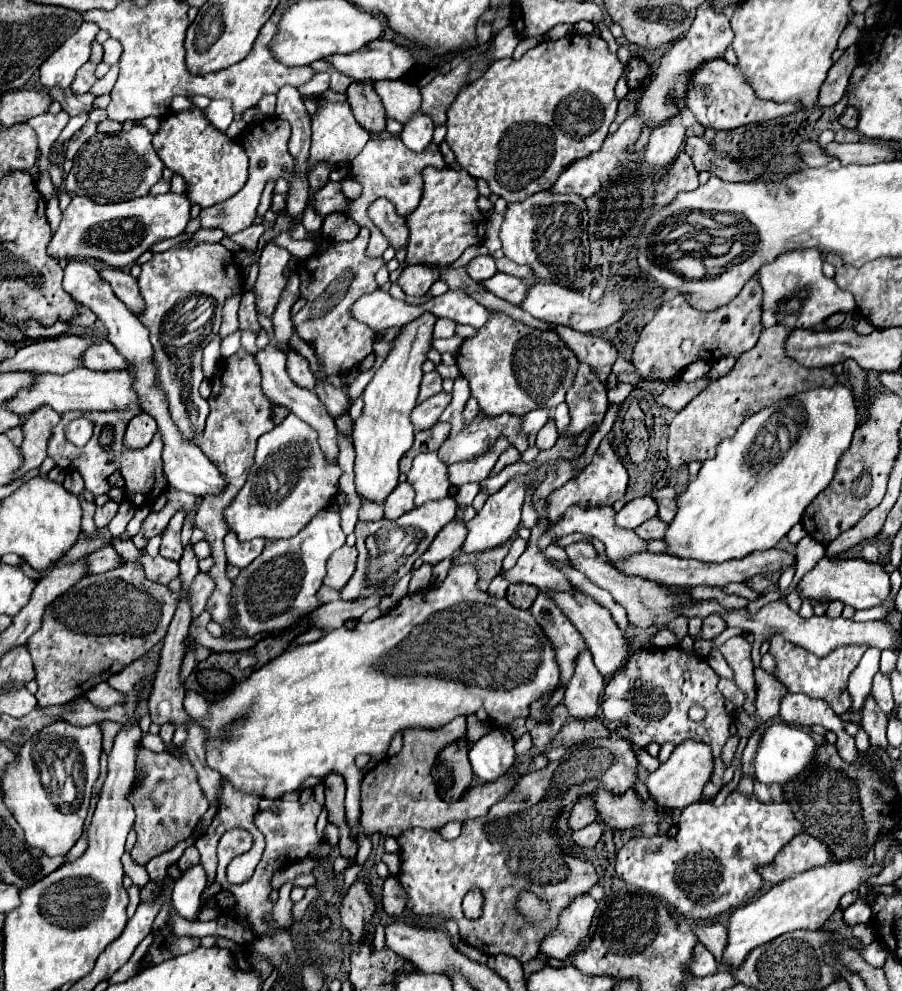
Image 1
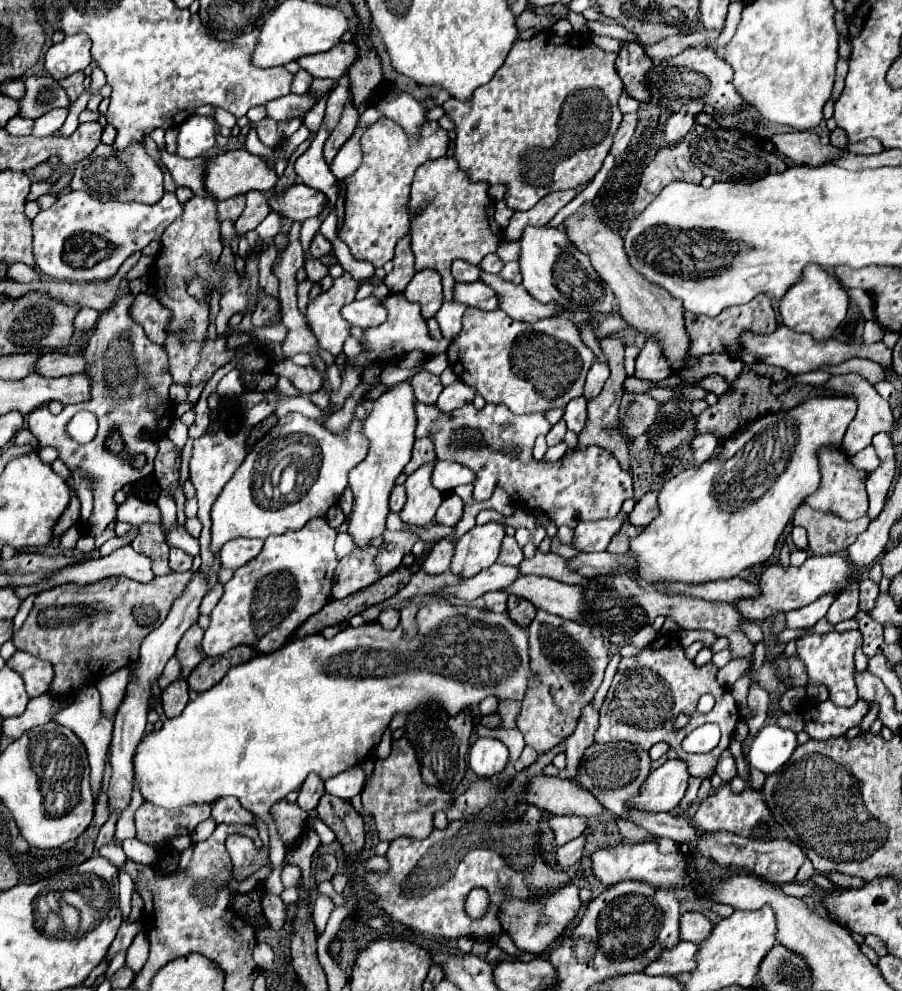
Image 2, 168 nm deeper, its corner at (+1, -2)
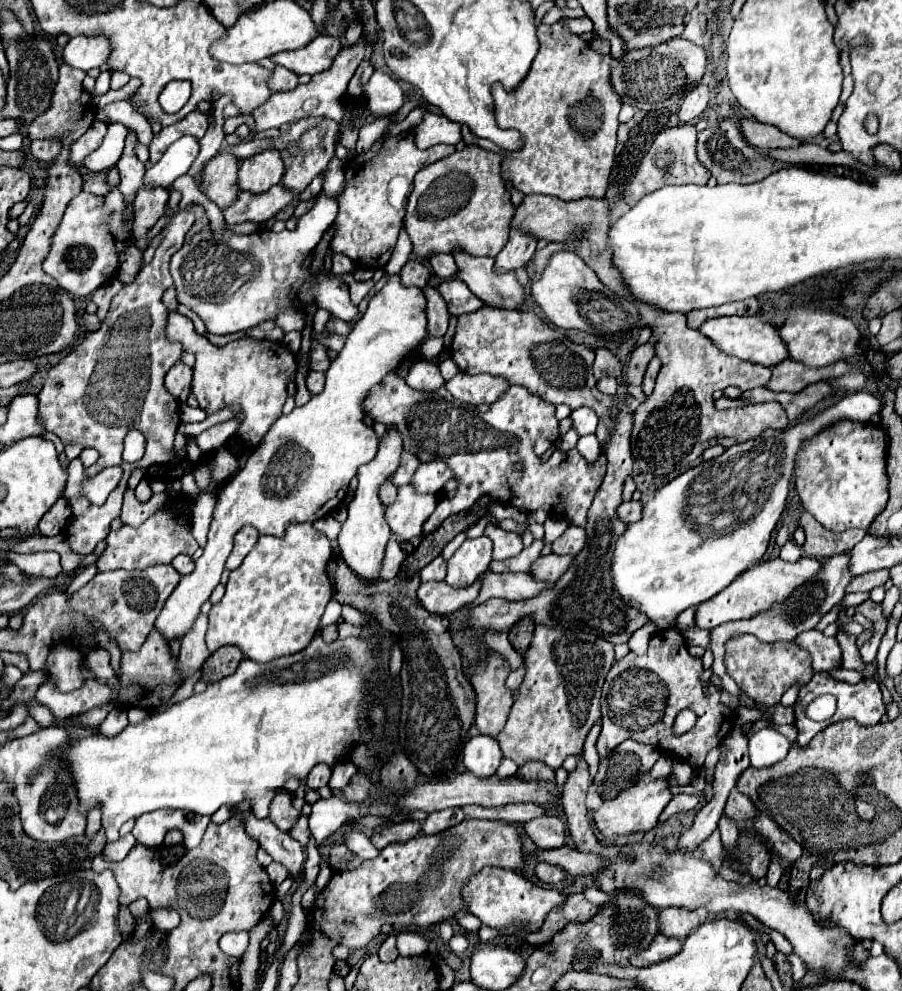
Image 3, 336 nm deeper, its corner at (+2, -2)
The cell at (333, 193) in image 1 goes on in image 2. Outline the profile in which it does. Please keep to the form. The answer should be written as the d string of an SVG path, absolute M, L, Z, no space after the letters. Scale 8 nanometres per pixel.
M292 184L282 194L268 194L268 206L278 216L304 222L322 212L324 198L322 192L306 184Z

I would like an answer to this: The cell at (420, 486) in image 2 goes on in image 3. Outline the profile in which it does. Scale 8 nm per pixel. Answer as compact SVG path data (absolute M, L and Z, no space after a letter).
M405 484L399 486L397 500L387 508L385 516L393 532L397 532L403 540L411 536L421 536L425 520L433 514L437 506L435 494L419 494L415 486Z

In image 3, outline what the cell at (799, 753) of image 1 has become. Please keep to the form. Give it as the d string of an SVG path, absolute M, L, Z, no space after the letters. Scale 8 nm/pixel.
M763 728L749 738L749 756L753 768L767 768L781 762L791 748L791 742L775 728Z

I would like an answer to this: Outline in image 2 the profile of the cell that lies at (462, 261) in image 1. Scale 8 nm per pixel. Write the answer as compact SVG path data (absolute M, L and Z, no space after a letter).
M436 270L416 272L412 282L404 290L410 302L418 302L422 308L428 308L424 318L434 318L442 306L442 282Z

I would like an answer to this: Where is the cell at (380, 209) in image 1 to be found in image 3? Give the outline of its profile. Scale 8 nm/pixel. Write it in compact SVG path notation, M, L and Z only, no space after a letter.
M407 260L399 272L399 278L401 278L403 286L423 288L427 284L427 278L429 278L429 268L419 260Z

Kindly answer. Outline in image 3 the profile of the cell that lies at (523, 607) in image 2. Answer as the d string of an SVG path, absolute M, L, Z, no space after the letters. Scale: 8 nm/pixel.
M523 616L521 620L517 620L511 630L509 630L509 642L513 644L513 648L517 652L525 652L525 648L529 646L531 642L531 636L533 636L533 630L535 630L535 622L529 618L529 616Z

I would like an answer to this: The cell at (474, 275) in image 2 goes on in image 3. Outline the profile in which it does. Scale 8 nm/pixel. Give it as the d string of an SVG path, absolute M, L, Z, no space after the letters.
M435 254L435 258L431 258L431 268L433 268L433 272L439 276L439 278L455 278L457 276L457 272L459 272L459 268L457 268L457 264L455 264L455 260L453 260L453 256L451 254Z

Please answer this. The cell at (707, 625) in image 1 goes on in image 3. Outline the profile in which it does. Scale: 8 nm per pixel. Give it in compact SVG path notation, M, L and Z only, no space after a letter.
M809 630L793 640L799 648L807 650L811 656L813 672L829 672L841 662L841 650L835 638L825 636L819 630Z

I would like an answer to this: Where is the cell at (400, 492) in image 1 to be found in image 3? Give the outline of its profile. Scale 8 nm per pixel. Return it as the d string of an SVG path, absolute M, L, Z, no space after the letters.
M387 480L387 482L381 486L379 496L381 496L381 502L383 502L385 506L391 506L391 504L395 502L395 496L397 496L397 486L395 486L391 480Z

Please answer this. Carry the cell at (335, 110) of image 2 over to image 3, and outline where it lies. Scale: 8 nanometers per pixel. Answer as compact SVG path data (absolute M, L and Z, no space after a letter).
M323 118L301 136L301 150L281 180L287 188L303 192L307 184L327 168L329 160L335 156L337 128L339 124L335 120Z

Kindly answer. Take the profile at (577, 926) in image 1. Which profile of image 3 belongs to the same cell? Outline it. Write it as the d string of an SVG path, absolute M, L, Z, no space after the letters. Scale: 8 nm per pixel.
M503 868L481 870L465 886L463 896L465 896L465 902L469 904L469 912L475 914L485 926L491 926L499 932L505 932L511 924L519 924L519 928L525 934L537 932L543 926L547 914L551 910L563 906L563 902L567 900L567 896L561 894L559 890L533 884L527 878L523 878L521 874L515 874L515 872L503 870Z

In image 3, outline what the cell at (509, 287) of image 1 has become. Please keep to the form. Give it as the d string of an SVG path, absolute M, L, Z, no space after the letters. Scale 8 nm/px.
M459 278L441 282L439 292L443 294L443 300L447 302L449 314L453 314L453 316L475 312L483 306L483 302L477 296L473 296L471 290L467 288L467 284L463 284L463 280L459 280Z

